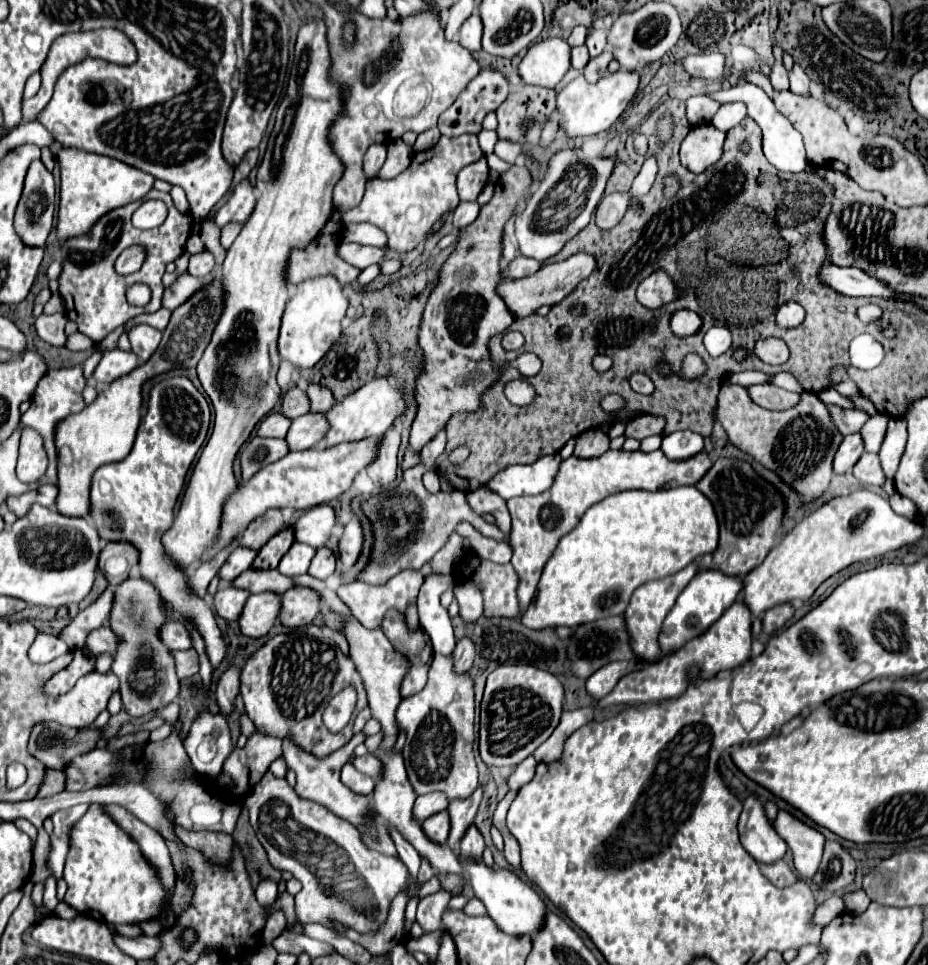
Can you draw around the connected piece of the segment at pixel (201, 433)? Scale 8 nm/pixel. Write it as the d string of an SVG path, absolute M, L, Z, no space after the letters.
M170 377L158 381L148 399L148 411L142 417L134 447L130 455L118 463L106 463L98 467L92 477L90 489L90 523L94 523L98 535L106 541L130 543L140 553L140 573L144 579L156 583L160 595L176 607L178 615L192 619L196 631L204 635L206 655L212 669L218 669L226 657L226 643L212 609L204 599L196 597L188 587L188 571L176 567L168 555L164 555L162 535L172 527L174 505L182 491L186 473L202 447L210 425L210 407L206 397L192 385L188 377Z

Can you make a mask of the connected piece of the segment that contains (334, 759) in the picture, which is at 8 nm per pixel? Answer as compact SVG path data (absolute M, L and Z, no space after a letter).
M358 733L358 735L354 735L340 751L334 751L334 753L328 755L326 759L316 759L316 757L312 757L312 755L308 755L306 751L302 751L300 747L296 747L296 745L292 745L292 743L284 743L284 759L286 759L288 767L296 771L298 781L296 781L294 791L296 791L298 797L310 799L310 801L316 801L316 803L328 807L328 809L334 811L338 817L346 819L348 823L354 823L356 829L360 829L360 831L364 831L366 835L372 835L372 839L376 839L376 819L378 819L378 815L376 815L376 811L374 811L374 807L372 807L372 799L366 797L366 795L356 795L354 791L350 791L348 787L344 787L342 781L340 781L340 769L342 769L342 765L348 763L348 759L350 759L354 747L356 747L358 743L362 743L362 741L364 741L364 735Z

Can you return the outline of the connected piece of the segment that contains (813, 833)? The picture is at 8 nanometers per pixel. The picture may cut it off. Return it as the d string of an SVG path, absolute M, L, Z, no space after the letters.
M780 811L774 821L776 833L788 843L788 847L794 853L794 869L798 875L814 875L818 871L822 849L824 849L824 835L796 817L792 817L788 811Z

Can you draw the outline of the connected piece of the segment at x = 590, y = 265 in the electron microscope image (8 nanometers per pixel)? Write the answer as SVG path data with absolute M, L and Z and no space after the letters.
M576 253L576 255L572 255L572 257L568 257L568 259L560 261L560 263L550 263L550 265L540 267L540 271L536 271L530 277L516 279L516 281L504 281L504 283L500 283L500 287L498 287L496 293L504 299L504 303L508 305L508 309L512 309L512 313L516 317L526 317L526 315L534 313L542 305L550 305L552 307L552 305L560 303L594 269L596 269L596 259L592 255L588 255L588 253Z

